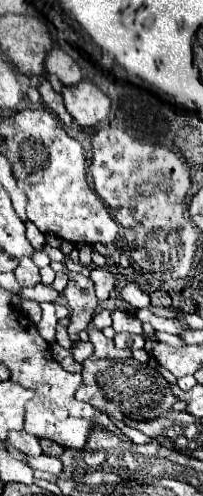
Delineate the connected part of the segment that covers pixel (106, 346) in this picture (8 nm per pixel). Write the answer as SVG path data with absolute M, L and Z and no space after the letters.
M89 329L89 341L95 347L95 357L99 359L119 359L131 357L131 351L119 351L111 339L107 339L99 329Z

